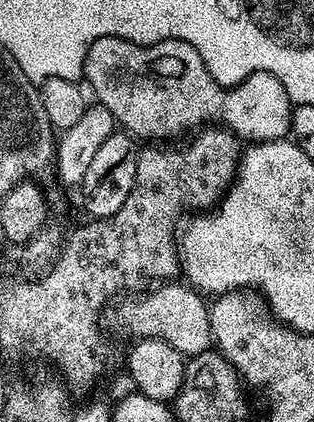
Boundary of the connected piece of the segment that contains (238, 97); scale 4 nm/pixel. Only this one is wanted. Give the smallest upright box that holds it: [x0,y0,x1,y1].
[83,36,293,144]

